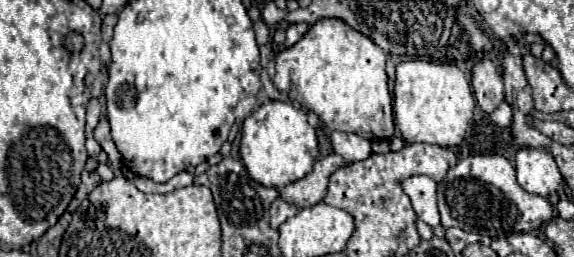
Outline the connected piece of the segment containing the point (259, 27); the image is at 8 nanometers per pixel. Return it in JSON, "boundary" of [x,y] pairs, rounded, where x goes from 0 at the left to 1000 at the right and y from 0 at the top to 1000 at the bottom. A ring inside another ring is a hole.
{"boundary":[[[446,82],[443,89],[443,125],[449,175],[463,175],[470,160],[470,121],[467,121],[467,105],[463,105],[460,82]]]}

